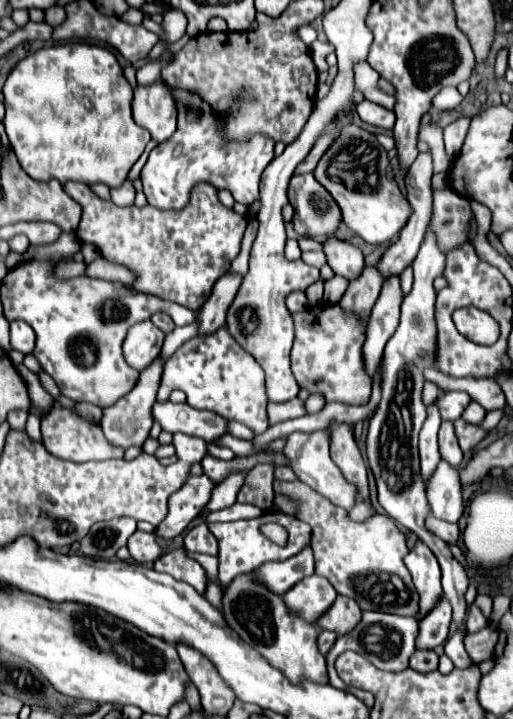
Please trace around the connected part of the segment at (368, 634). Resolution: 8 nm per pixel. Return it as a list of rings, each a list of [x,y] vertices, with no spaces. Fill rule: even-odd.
[[[363,612],[363,620],[361,624],[345,634],[339,636],[333,644],[333,648],[327,654],[327,668],[329,668],[329,684],[345,690],[347,686],[341,682],[341,678],[335,672],[335,658],[345,652],[345,650],[353,650],[357,654],[361,654],[363,658],[367,658],[371,664],[375,664],[379,670],[389,670],[389,672],[401,672],[409,666],[409,658],[415,652],[415,638],[419,632],[419,624],[415,622],[415,618],[403,618],[403,616],[395,616],[395,614],[385,614],[385,612]]]

